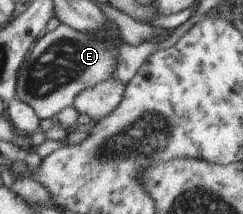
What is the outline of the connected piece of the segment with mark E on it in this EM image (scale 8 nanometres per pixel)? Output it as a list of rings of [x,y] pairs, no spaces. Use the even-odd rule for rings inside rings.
[[[111,21],[104,37],[60,24],[57,29],[43,34],[35,41],[34,48],[26,56],[18,74],[16,95],[22,103],[33,109],[39,119],[54,119],[59,110],[74,104],[74,98],[83,89],[111,78],[118,58],[118,48],[114,45],[116,41],[123,42],[117,26]]]

